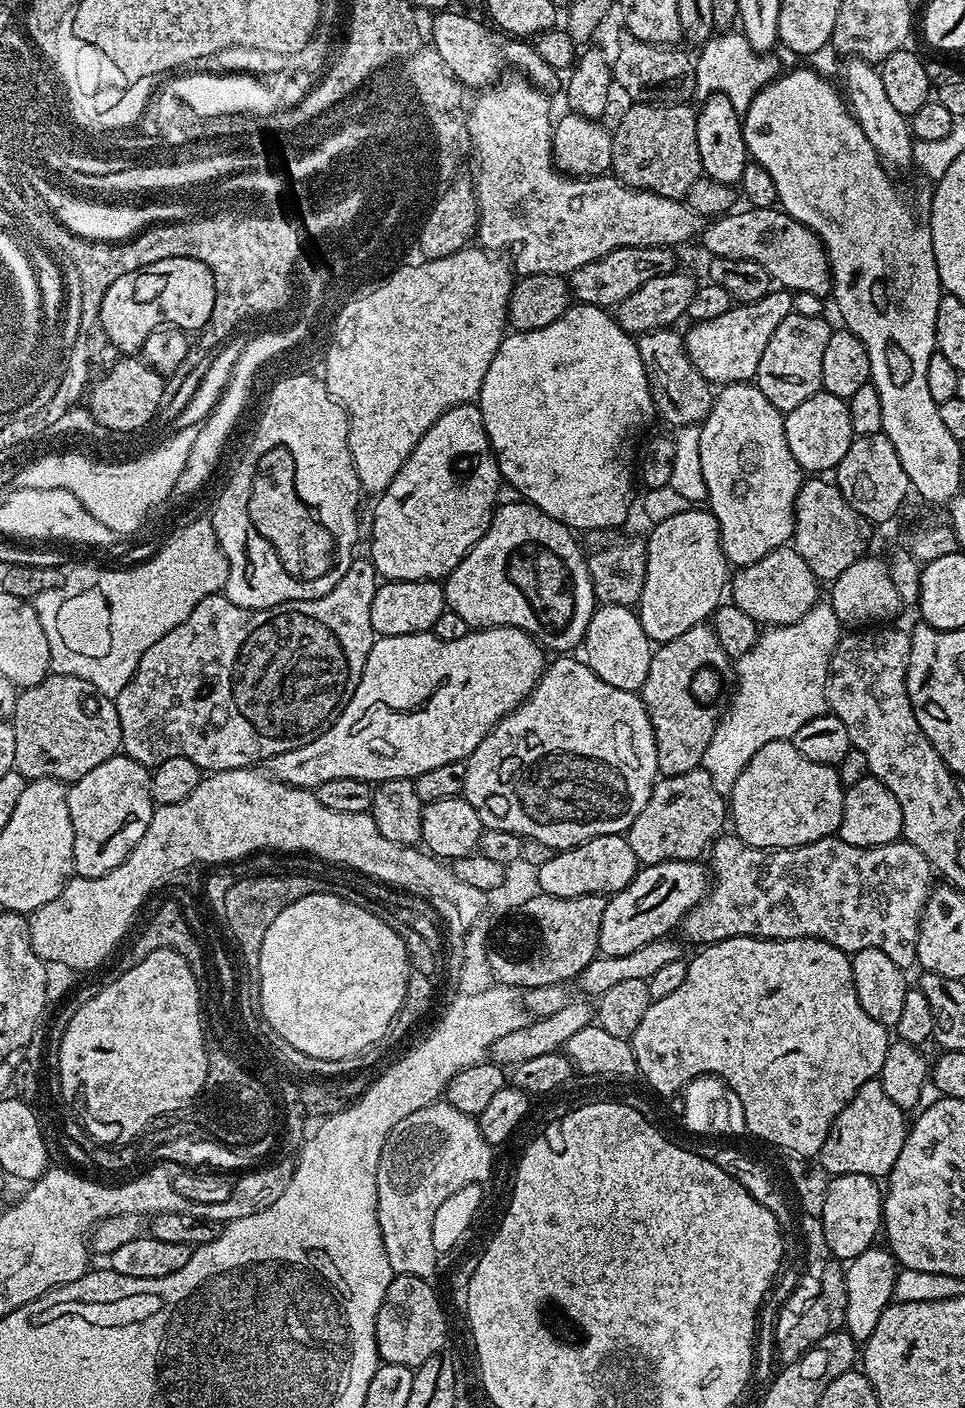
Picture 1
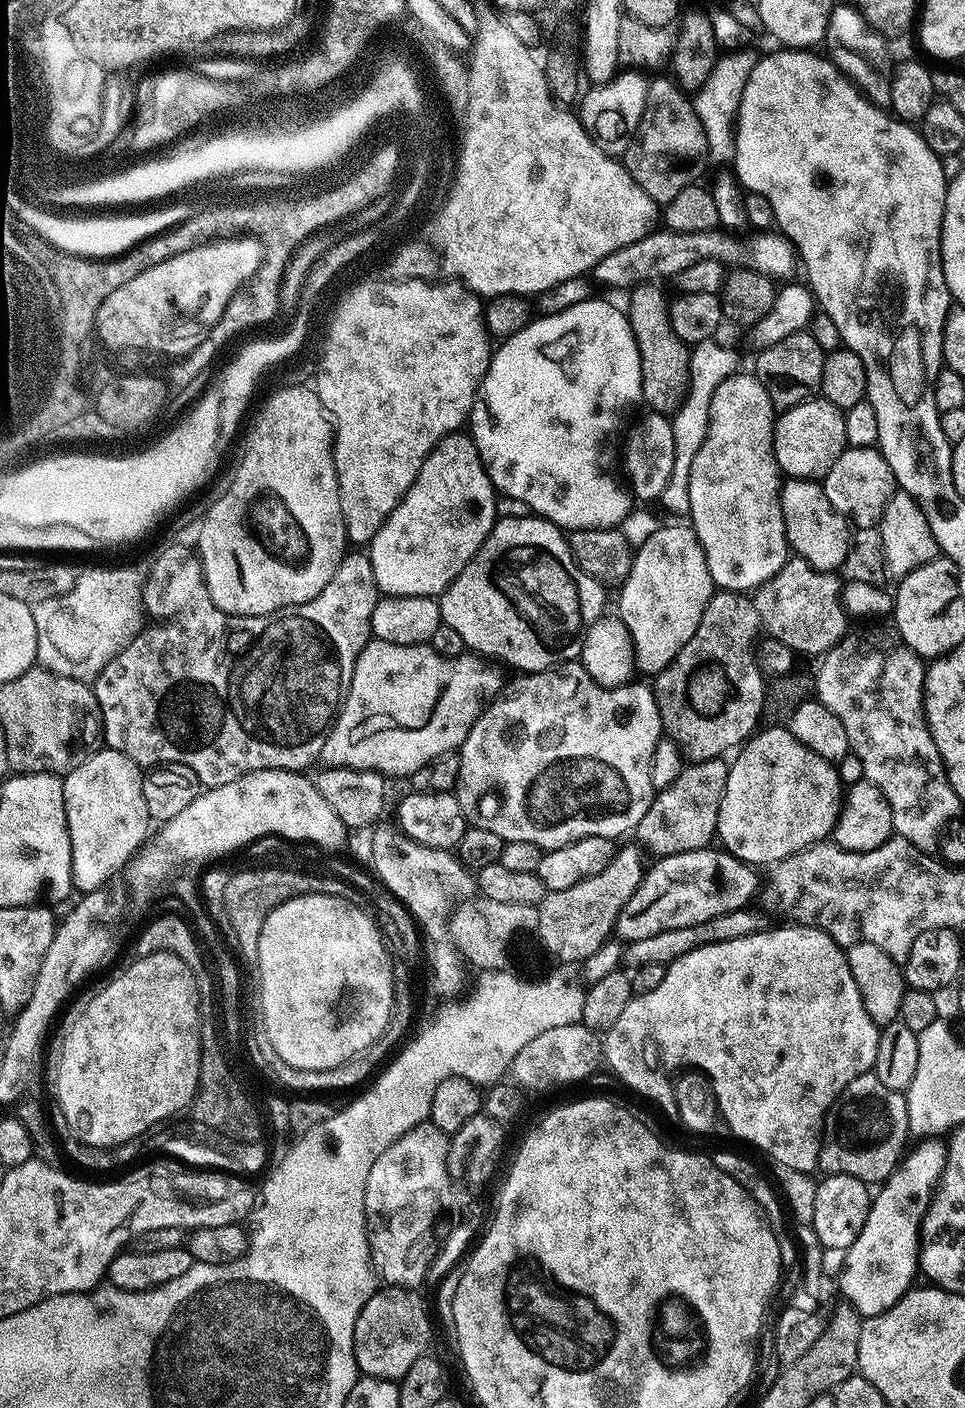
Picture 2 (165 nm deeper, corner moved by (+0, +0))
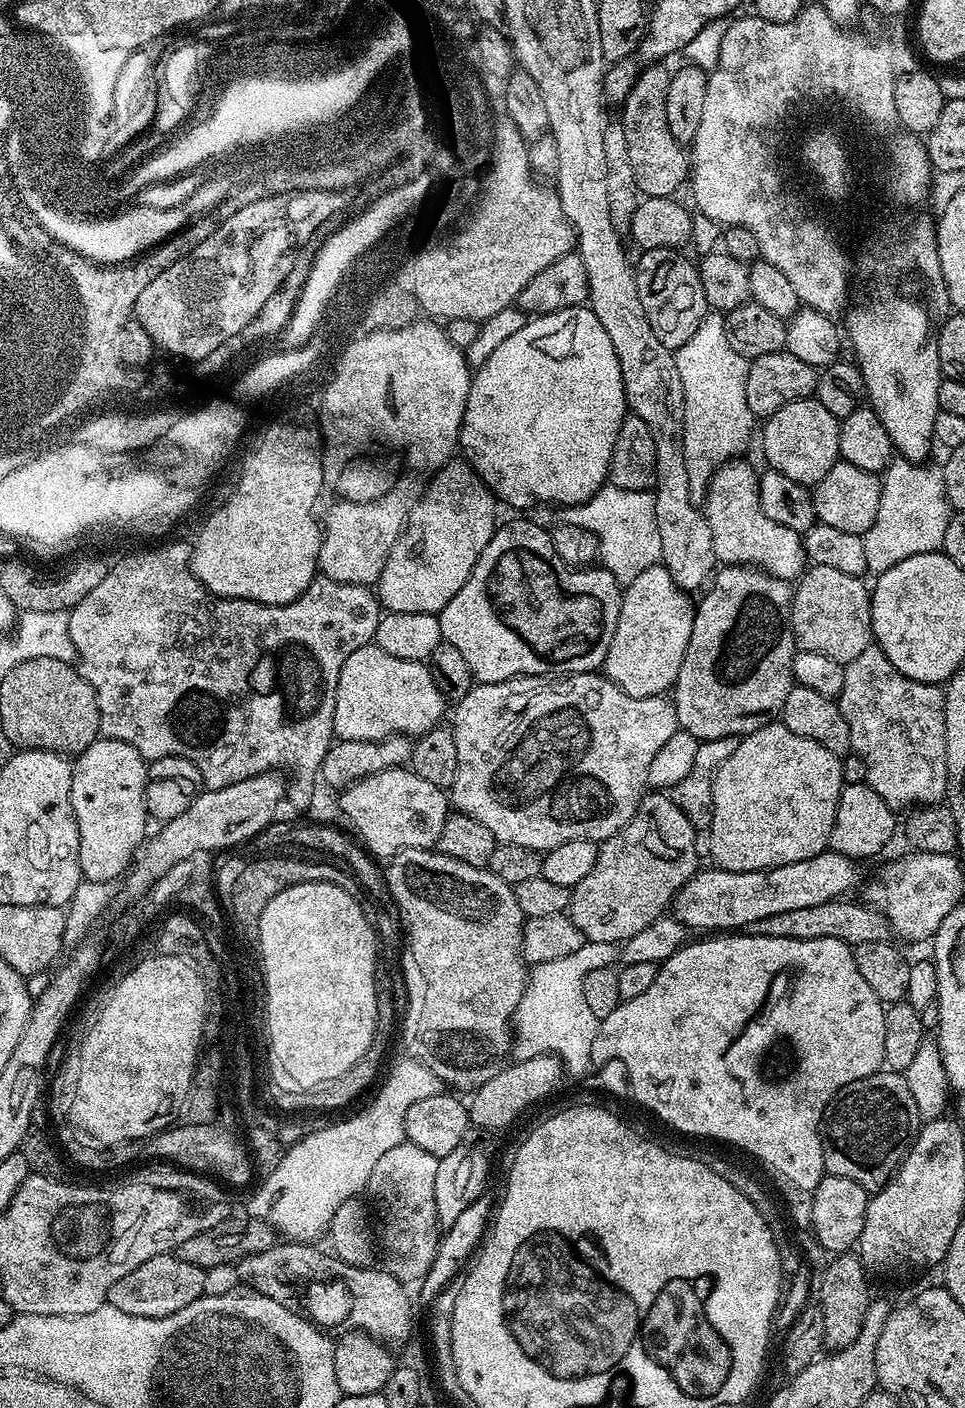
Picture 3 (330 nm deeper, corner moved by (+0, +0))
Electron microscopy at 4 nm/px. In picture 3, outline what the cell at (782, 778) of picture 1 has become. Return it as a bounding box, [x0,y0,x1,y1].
[706,722,845,872]

